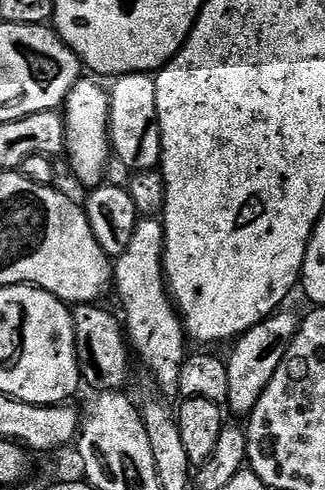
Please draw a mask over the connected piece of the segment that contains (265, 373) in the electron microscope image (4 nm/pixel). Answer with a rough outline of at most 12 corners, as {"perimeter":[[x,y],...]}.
{"perimeter":[[279,311],[233,342],[228,399],[248,415],[284,363],[300,317]]}

